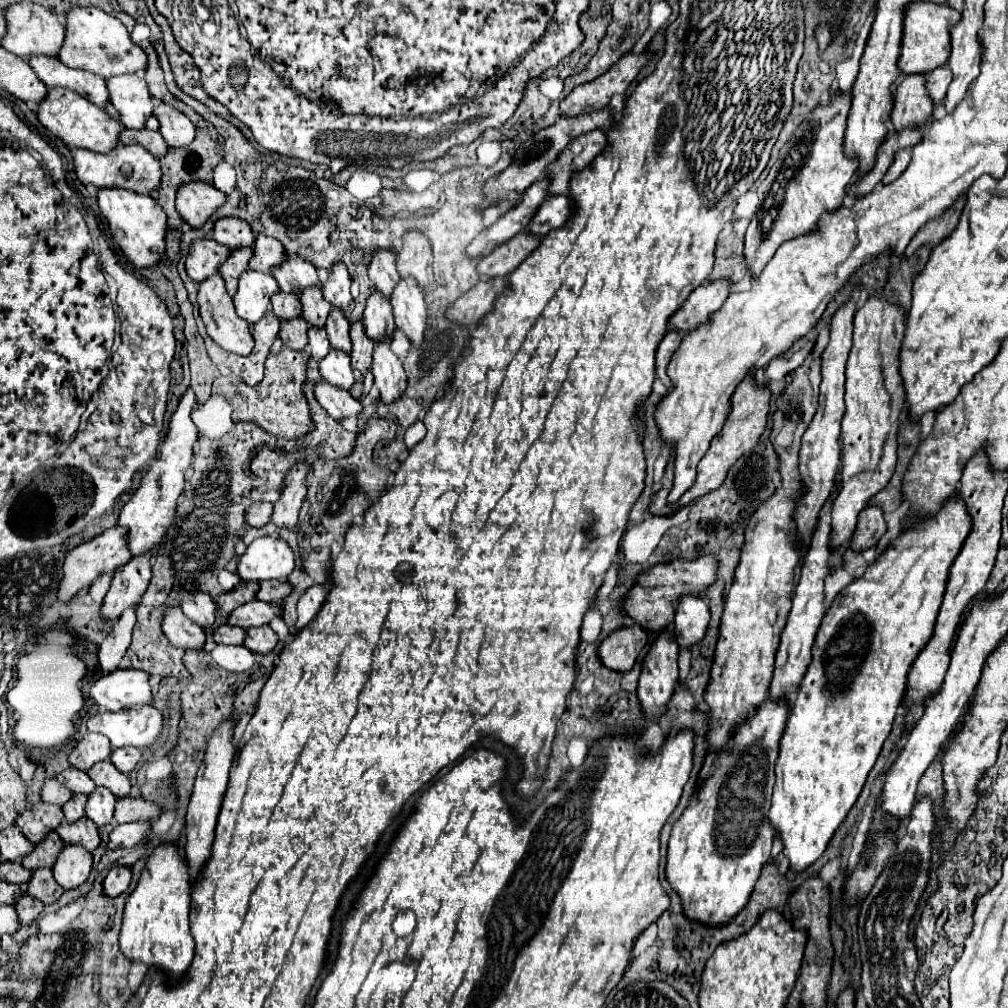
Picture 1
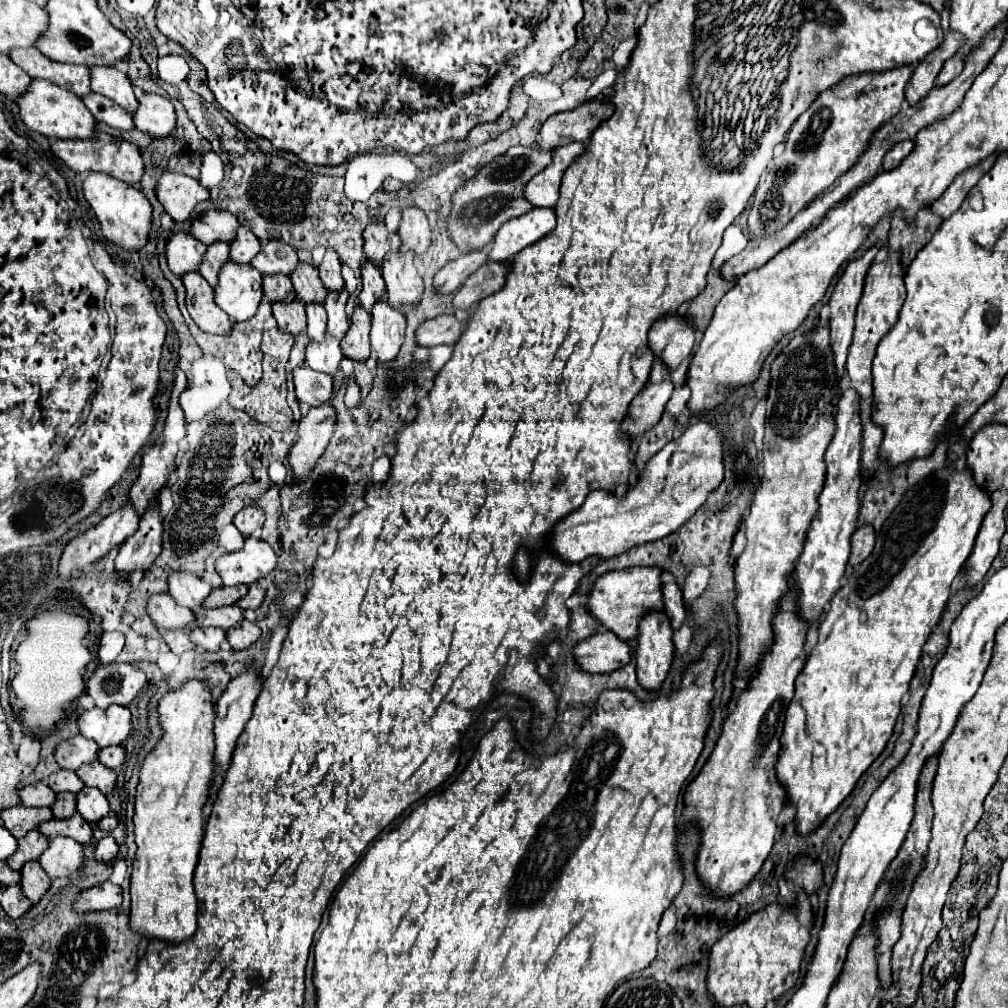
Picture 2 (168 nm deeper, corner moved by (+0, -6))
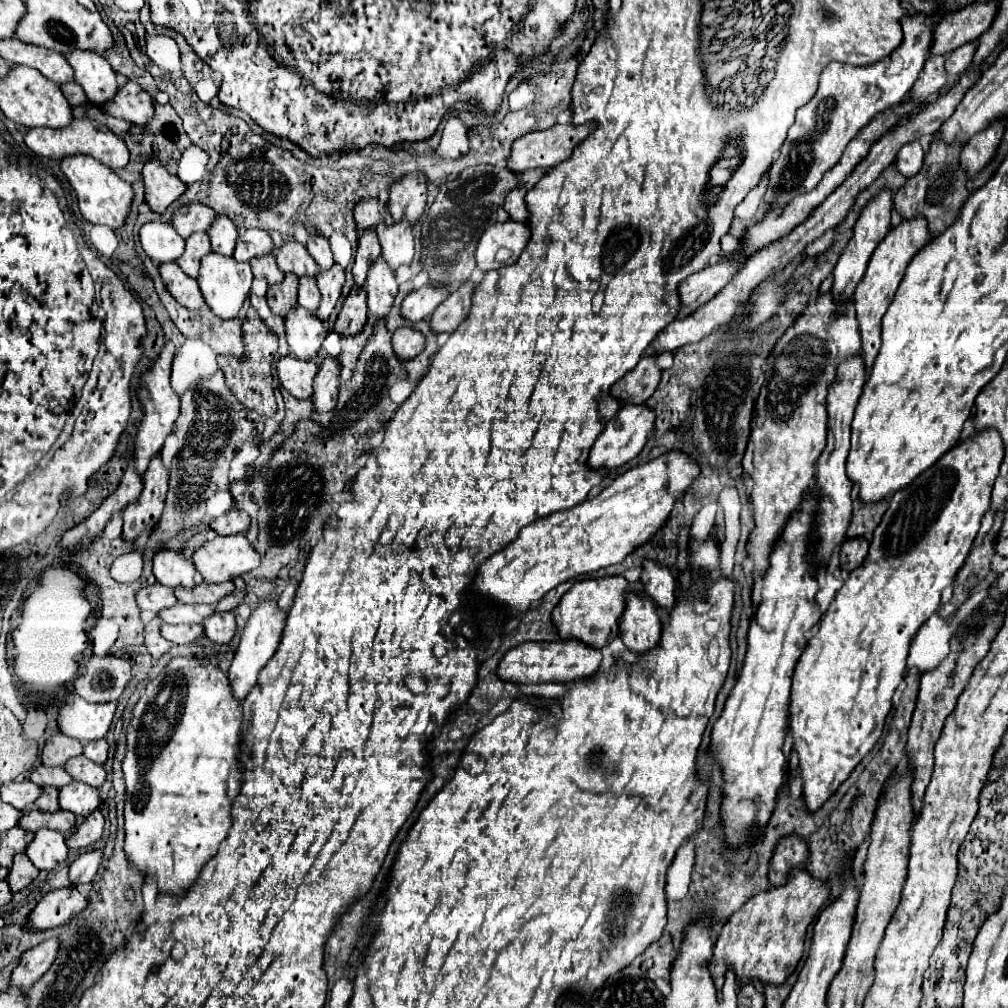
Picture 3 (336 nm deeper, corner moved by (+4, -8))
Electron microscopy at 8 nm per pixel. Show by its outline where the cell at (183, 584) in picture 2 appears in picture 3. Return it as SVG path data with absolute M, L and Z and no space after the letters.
M160 549L154 555L154 577L158 579L158 583L176 589L176 587L184 587L184 589L194 589L194 573L196 567L192 561L180 557L178 551L174 549Z

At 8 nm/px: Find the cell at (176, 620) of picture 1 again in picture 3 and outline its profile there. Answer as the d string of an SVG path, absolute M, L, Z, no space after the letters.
M154 583L150 587L140 589L138 595L136 595L136 601L138 601L140 611L144 611L144 613L156 613L156 615L162 609L168 609L168 607L172 607L172 605L178 603L174 591L168 589L168 587L164 587L164 585L160 585L160 583Z

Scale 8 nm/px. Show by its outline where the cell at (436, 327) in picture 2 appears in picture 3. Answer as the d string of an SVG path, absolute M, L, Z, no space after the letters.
M400 327L394 331L392 337L392 345L396 349L396 357L402 361L414 359L416 355L420 355L426 347L426 337L412 327Z

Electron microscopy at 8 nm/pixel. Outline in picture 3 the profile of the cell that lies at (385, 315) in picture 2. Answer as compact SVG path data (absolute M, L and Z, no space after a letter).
M378 257L370 267L364 289L368 293L368 321L384 319L394 305L398 283L382 257Z

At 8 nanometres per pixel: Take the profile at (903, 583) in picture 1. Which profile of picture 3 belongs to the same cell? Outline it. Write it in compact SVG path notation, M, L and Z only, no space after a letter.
M988 429L960 441L936 465L920 473L908 489L894 493L888 511L874 531L864 563L850 573L822 617L816 635L808 641L792 677L788 717L794 739L792 751L798 755L804 805L808 805L808 811L814 813L820 809L878 743L892 709L892 695L904 679L910 643L922 623L938 611L942 591L954 583L958 569L970 553L980 521L990 509L990 493L1002 457L1002 439L994 429Z

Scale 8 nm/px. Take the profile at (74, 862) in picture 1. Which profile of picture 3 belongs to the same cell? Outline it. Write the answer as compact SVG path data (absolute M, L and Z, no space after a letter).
M40 829L34 835L34 841L30 843L30 847L26 849L26 855L30 857L34 867L38 867L40 871L52 871L60 863L66 861L68 851L70 849L68 849L66 837L62 833L50 831L50 829Z

